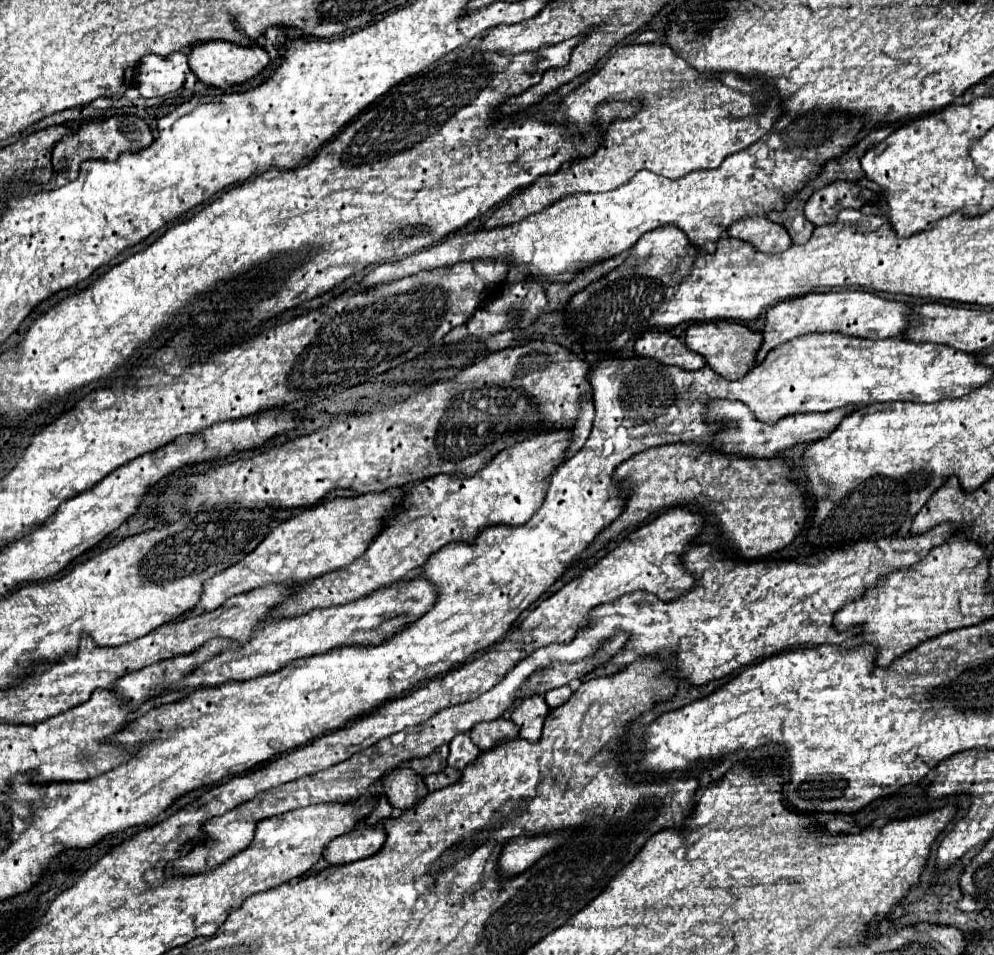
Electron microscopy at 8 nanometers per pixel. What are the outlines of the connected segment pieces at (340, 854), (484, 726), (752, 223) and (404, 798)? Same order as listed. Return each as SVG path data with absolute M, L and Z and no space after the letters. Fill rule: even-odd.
M355 828L343 836L337 836L323 850L325 860L331 866L343 866L373 856L385 844L385 832L377 828Z
M499 718L499 720L493 720L493 722L479 722L479 724L475 724L471 728L469 736L479 746L481 752L487 752L487 750L495 748L499 742L517 738L519 736L519 728L511 720Z
M765 216L741 218L727 228L727 234L749 242L757 252L767 252L767 254L783 252L793 244L789 232Z
M397 768L381 778L381 790L387 796L389 804L399 810L407 810L427 796L423 778L411 768Z

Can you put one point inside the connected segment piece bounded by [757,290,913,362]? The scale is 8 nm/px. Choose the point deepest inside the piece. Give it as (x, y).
(854, 312)

